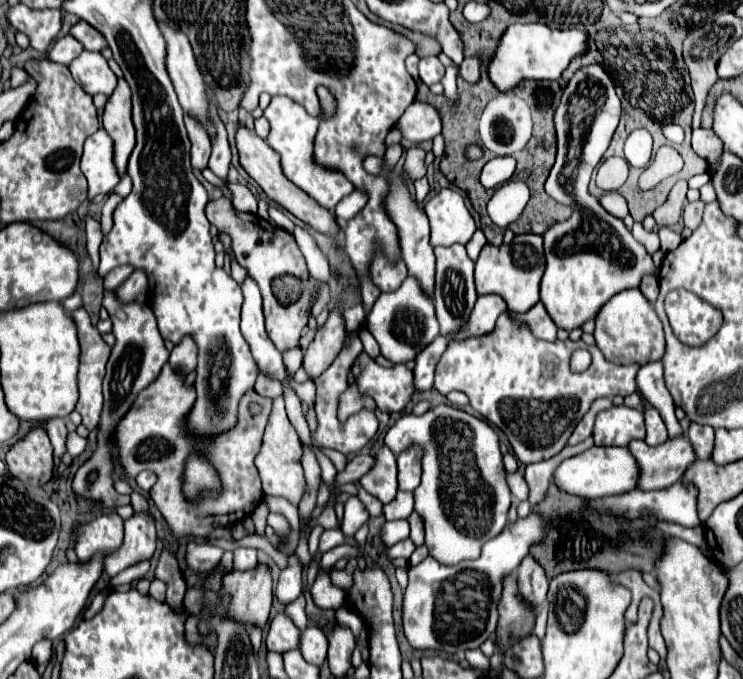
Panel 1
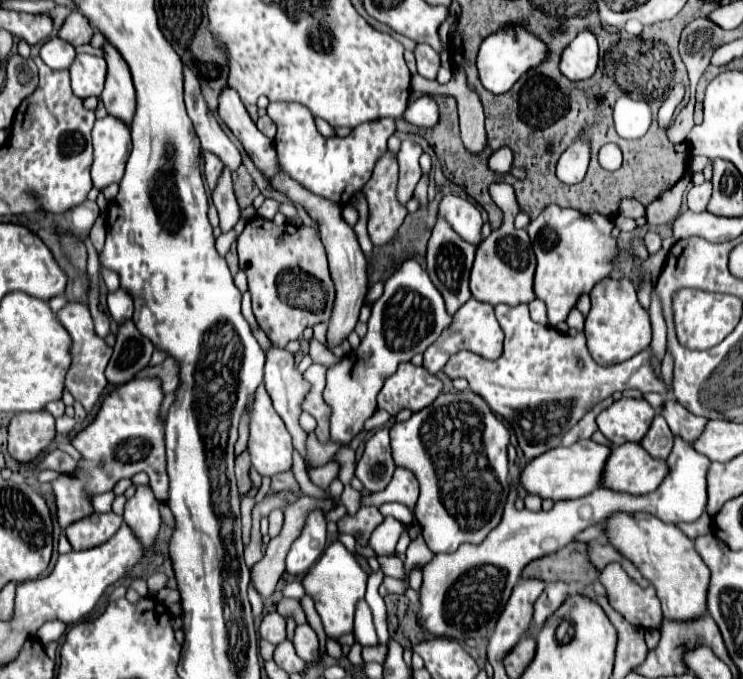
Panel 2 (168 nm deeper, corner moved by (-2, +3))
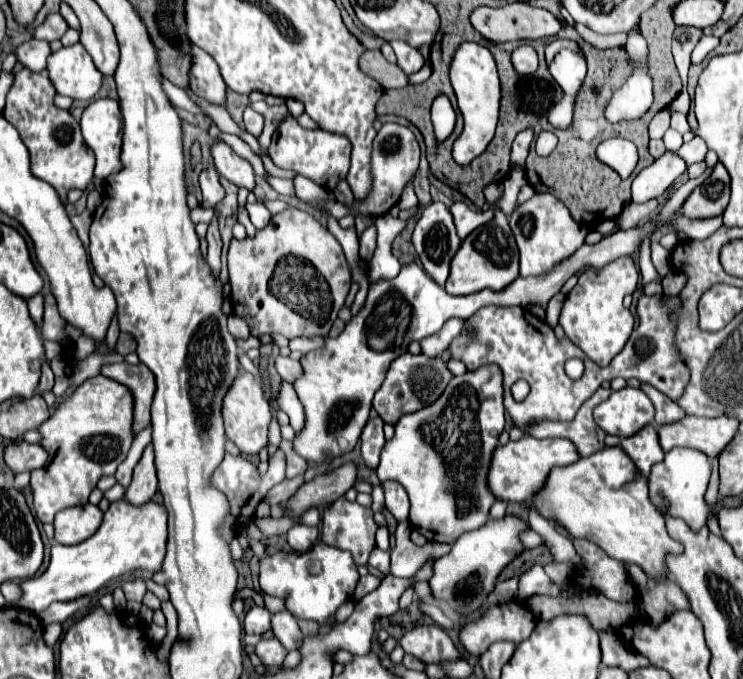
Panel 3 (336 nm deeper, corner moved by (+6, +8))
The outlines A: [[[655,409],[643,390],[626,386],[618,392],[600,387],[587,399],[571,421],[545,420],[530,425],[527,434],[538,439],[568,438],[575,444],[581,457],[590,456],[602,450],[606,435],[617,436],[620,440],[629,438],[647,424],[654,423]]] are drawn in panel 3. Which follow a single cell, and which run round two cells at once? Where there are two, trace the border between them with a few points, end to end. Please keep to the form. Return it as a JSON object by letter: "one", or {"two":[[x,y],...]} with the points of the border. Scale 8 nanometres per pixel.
{"A":{"two":[[611,391],[592,411],[594,421],[606,434]]}}

